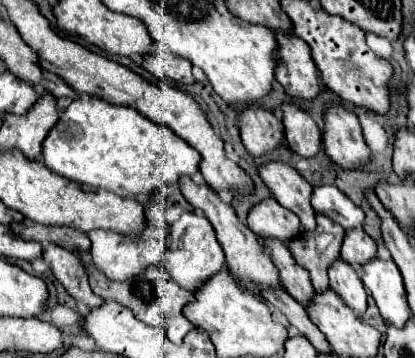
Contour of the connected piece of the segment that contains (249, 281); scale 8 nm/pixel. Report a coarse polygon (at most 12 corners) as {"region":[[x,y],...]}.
{"region":[[183,178],[185,200],[217,232],[227,268],[251,294],[279,286],[261,240],[205,182]]}

